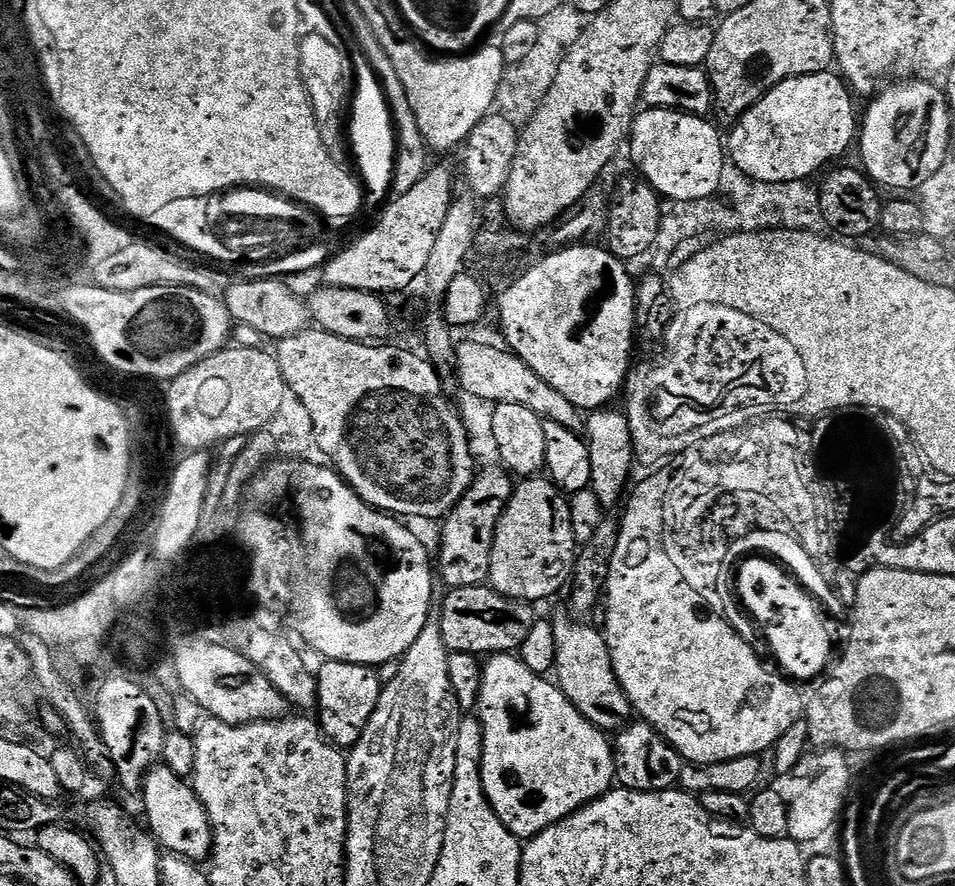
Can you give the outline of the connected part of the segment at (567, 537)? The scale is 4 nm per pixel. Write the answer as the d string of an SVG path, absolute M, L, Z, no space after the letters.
M524 478L519 481L513 487L512 497L507 506L504 507L504 512L500 516L500 521L496 527L496 533L492 539L492 553L488 556L488 579L487 583L498 594L502 594L506 598L511 600L523 600L525 604L531 604L533 606L539 605L539 600L548 600L560 587L569 583L572 567L576 564L576 554L578 551L578 545L574 538L574 526L570 522L570 506L568 505L569 497L565 493L561 492L551 479L548 478Z

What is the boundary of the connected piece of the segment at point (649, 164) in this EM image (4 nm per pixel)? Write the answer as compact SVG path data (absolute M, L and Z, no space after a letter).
M648 108L641 111L639 115L632 121L632 131L630 133L630 145L632 144L632 160L640 167L639 175L647 180L665 201L675 202L690 202L691 199L710 199L715 197L721 191L721 183L724 178L724 168L726 165L726 144L720 136L716 133L716 128L712 124L707 124L704 121L705 117L700 114L693 114L690 112L673 112L670 108Z

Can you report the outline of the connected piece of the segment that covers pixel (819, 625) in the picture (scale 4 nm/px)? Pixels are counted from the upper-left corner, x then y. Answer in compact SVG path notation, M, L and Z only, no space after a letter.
M748 564L748 568L744 568L740 584L743 584L747 605L759 617L759 622L764 624L765 631L772 636L771 653L781 665L778 666L798 682L815 681L821 677L831 663L827 657L828 636L822 618L815 613L811 601L791 584L791 580L784 580L784 576L780 576L780 572L776 572L776 568L772 568L770 564Z

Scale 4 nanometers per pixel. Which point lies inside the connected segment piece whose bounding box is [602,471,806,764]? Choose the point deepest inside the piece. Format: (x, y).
(689, 675)

